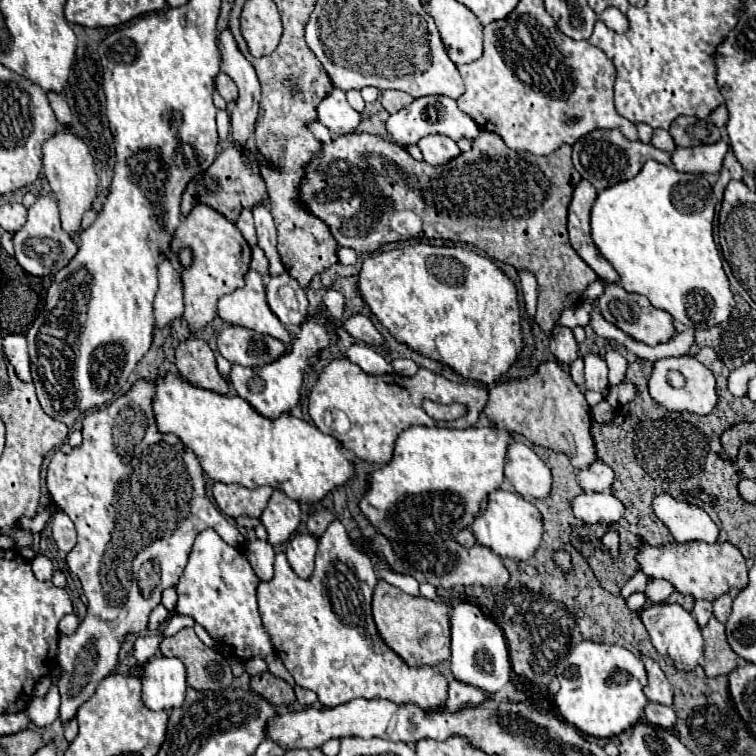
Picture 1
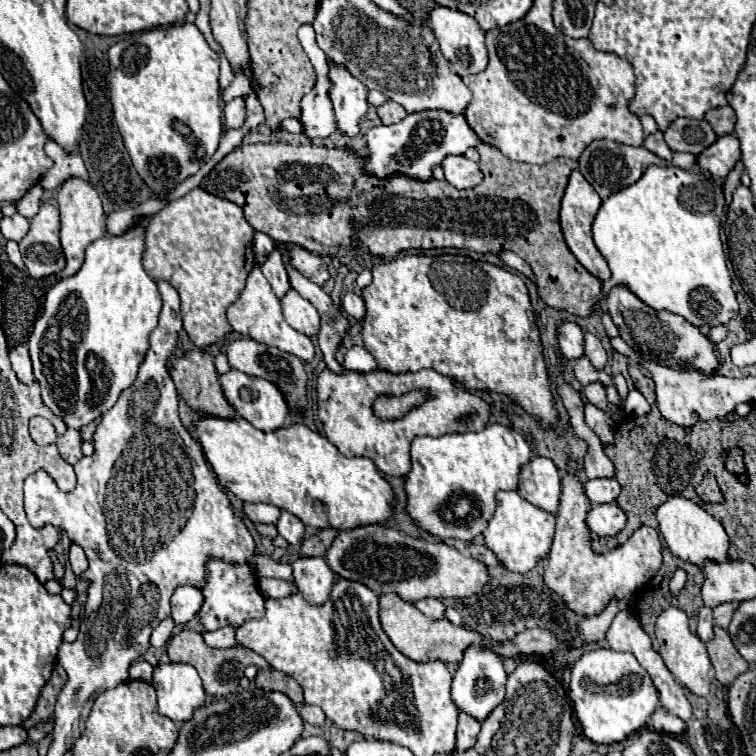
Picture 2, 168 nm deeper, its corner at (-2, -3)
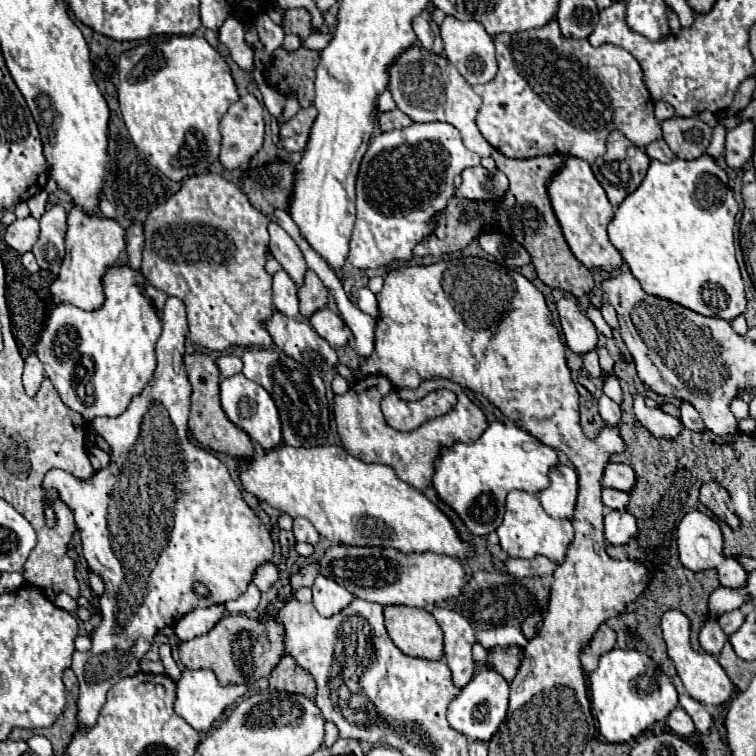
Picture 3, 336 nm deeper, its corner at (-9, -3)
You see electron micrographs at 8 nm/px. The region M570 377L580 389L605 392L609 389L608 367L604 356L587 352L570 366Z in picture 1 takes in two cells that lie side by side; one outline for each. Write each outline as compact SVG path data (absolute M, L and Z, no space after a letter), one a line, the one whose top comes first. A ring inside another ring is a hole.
M587 352L581 358L584 361L585 389L601 393L607 391L609 371L604 356Z
M581 358L576 359L574 363L572 363L570 366L570 377L572 377L572 380L574 381L574 384L578 386L580 389L585 389L585 377L584 377L584 361Z

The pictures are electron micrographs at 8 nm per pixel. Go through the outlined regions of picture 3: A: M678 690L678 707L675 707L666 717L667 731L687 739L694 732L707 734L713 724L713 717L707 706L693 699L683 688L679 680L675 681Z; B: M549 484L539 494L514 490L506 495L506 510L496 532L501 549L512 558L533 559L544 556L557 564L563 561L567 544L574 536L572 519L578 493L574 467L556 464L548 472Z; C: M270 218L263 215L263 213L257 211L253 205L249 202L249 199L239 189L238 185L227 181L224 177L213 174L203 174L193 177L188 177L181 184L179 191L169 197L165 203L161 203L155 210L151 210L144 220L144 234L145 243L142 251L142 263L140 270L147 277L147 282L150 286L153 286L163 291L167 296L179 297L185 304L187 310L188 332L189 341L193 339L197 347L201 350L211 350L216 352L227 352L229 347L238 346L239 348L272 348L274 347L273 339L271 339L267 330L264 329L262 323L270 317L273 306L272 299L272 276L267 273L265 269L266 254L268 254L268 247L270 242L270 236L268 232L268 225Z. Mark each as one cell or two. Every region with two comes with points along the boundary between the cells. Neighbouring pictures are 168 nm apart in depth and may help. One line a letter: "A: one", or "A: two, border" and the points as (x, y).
A: two, border (678, 706), (692, 720), (696, 731)
B: two, border (538, 494), (540, 506), (550, 516), (566, 517), (569, 520)
C: one

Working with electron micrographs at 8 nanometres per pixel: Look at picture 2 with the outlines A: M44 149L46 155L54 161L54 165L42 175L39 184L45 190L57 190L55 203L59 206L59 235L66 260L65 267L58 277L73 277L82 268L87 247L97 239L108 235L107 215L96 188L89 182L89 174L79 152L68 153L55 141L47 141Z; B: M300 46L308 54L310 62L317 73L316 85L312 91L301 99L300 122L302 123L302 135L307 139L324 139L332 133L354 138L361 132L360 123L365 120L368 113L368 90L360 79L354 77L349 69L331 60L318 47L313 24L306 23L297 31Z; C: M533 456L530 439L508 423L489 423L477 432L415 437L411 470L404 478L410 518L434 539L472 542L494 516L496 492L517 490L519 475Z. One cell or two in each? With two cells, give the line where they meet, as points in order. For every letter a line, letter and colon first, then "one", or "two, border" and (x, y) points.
A: two, border (88, 181), (72, 176), (57, 190)
B: two, border (327, 60), (327, 77), (331, 84), (327, 97), (331, 103), (335, 118), (336, 131)
C: one

